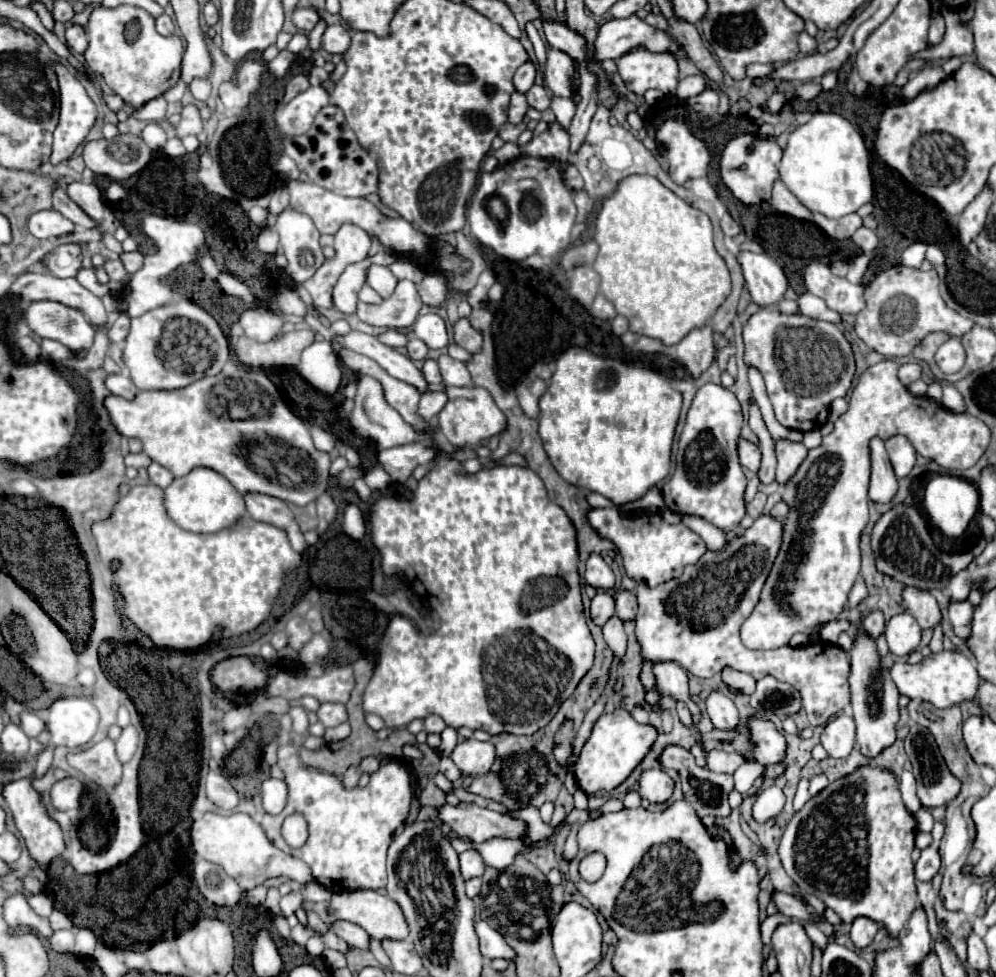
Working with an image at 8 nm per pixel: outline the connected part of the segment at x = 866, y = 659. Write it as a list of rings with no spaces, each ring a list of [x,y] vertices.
[[[857,633],[857,641],[851,649],[851,707],[853,707],[853,719],[857,725],[857,737],[855,743],[859,745],[859,751],[873,759],[883,749],[891,747],[895,743],[895,725],[899,721],[899,707],[897,707],[897,687],[893,685],[887,669],[881,667],[881,659],[877,655],[875,641],[869,641],[865,633]]]

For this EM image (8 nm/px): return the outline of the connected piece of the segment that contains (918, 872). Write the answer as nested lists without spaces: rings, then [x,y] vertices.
[[[933,843],[933,845],[929,845],[927,849],[921,851],[919,861],[915,863],[915,879],[917,881],[925,883],[925,881],[931,881],[937,875],[937,871],[939,871],[939,853],[937,853],[937,849],[939,849],[939,845]]]

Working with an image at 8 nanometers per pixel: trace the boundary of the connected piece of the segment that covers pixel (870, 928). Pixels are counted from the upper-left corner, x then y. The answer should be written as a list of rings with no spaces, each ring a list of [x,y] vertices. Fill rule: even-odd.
[[[859,917],[859,919],[853,921],[849,937],[851,937],[851,941],[853,941],[853,945],[857,949],[867,949],[873,943],[873,937],[875,937],[877,929],[879,929],[877,923],[873,923],[873,921],[865,919],[865,917]]]

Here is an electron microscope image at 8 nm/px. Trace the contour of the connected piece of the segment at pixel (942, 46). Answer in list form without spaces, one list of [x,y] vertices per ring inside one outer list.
[[[943,9],[941,15],[945,17],[947,31],[939,45],[927,47],[917,57],[923,59],[949,59],[949,57],[961,57],[973,53],[973,33],[965,25],[957,25],[959,13],[953,9]]]

